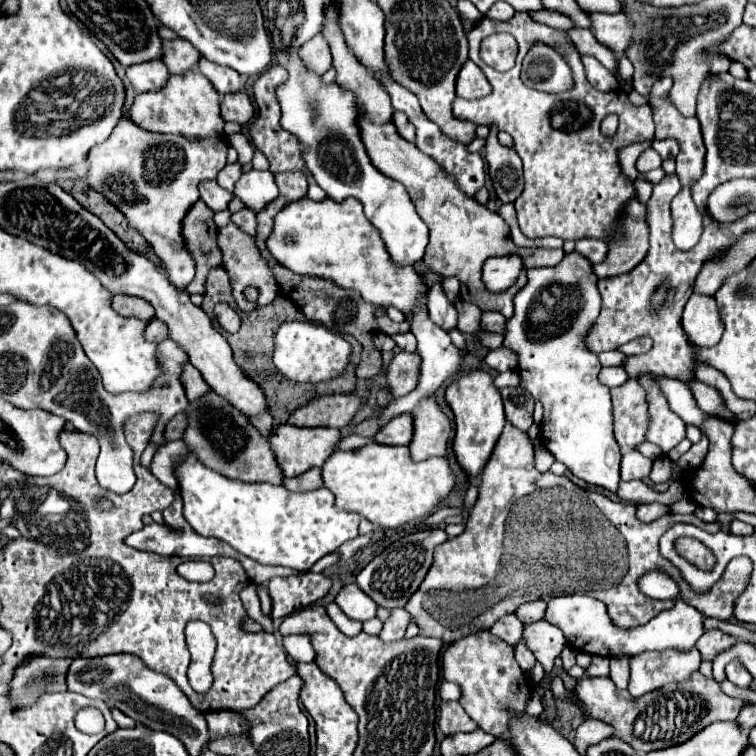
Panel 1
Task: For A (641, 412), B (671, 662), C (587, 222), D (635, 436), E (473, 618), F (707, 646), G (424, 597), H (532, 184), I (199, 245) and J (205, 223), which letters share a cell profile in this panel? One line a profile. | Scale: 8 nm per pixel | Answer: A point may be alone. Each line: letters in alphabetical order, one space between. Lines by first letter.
A D
B
C H
E G
F
I J

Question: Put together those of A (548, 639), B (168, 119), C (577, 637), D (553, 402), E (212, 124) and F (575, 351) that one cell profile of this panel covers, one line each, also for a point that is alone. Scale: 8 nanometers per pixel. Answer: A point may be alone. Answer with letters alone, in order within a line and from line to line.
A
B E
C
D F

